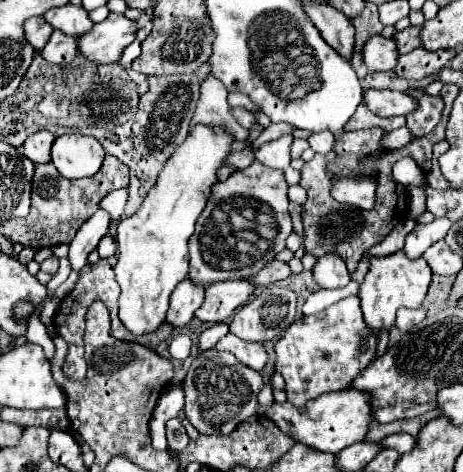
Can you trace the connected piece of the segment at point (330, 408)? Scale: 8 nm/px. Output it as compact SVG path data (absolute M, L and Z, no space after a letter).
M344 389L340 393L324 393L320 399L314 399L304 407L304 411L296 411L288 401L284 405L274 403L266 415L272 419L284 433L288 433L298 443L304 443L312 449L324 453L340 453L344 447L350 447L358 441L364 441L368 433L368 425L374 421L370 393L358 389Z

